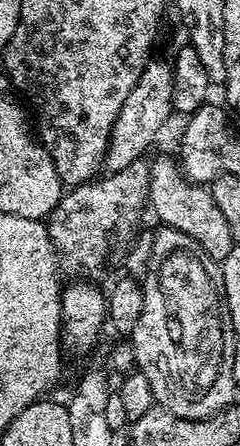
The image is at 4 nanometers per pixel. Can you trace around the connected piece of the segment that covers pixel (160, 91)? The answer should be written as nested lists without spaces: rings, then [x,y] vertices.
[[[154,58],[145,64],[139,81],[135,81],[135,89],[123,101],[123,109],[119,109],[119,117],[115,117],[115,125],[111,129],[109,144],[105,150],[106,172],[112,173],[119,169],[127,169],[131,161],[146,158],[149,146],[157,139],[157,134],[165,127],[169,115],[174,114],[171,105],[171,89],[173,88],[173,68],[168,62]]]

